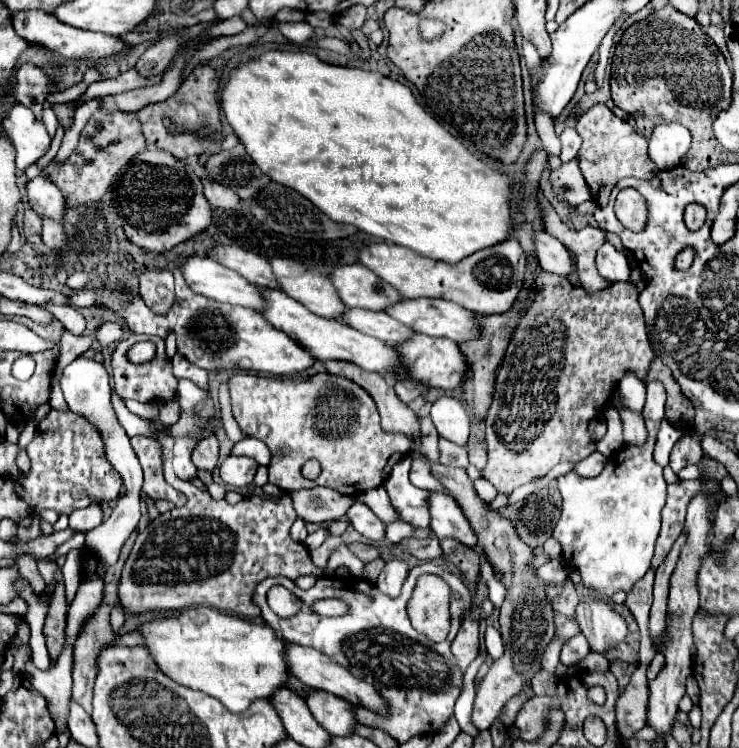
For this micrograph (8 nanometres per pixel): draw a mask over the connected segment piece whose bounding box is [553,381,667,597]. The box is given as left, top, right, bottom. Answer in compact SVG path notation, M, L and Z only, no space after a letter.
M659 381L647 385L643 417L649 433L643 445L623 445L615 455L607 457L607 463L597 477L587 479L571 471L557 479L563 509L561 519L553 529L553 537L561 543L565 561L579 569L583 583L609 597L621 589L629 591L633 583L647 573L655 539L661 529L667 483L663 479L663 467L653 459L657 433L665 419L665 387Z

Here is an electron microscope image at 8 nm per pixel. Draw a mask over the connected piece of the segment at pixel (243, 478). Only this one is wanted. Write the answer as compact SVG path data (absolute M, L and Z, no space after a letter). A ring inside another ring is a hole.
M229 455L221 463L221 479L231 487L247 487L253 483L257 463L251 457L233 457Z

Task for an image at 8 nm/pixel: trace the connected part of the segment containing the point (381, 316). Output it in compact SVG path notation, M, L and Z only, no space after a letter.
M345 307L343 315L339 317L343 323L351 325L353 329L377 337L381 341L385 341L387 345L395 345L401 343L403 339L409 339L413 329L411 327L403 327L401 323L397 323L395 319L391 319L387 313L383 311L369 311L369 309L351 309Z

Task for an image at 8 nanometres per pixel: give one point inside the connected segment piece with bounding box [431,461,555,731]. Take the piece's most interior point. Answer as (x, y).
(526, 618)

